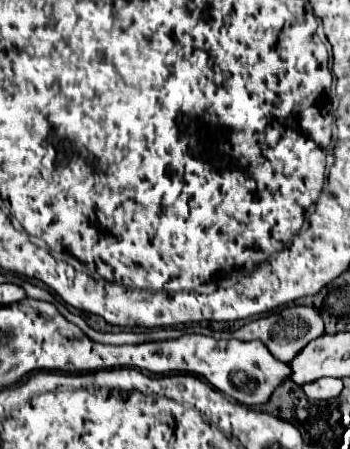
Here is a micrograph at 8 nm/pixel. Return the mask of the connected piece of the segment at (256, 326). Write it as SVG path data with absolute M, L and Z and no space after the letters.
M292 306L292 312L284 312L284 314L270 314L266 318L258 318L252 320L248 324L244 324L242 328L234 330L234 332L214 332L208 328L192 328L190 332L200 332L200 334L208 334L214 336L216 340L220 338L238 338L238 340L260 340L270 354L274 354L274 358L278 358L280 362L290 362L290 358L294 358L294 354L298 354L298 350L302 350L302 346L306 346L306 342L318 338L324 334L324 322L318 316L316 310L308 308L308 306Z

